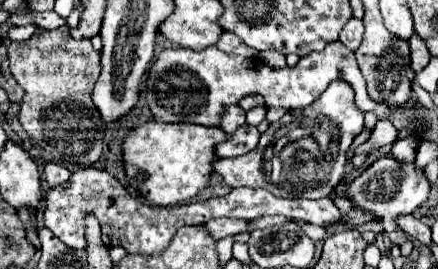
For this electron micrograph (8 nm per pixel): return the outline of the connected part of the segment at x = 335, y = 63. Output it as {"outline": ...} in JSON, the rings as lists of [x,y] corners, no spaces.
{"outline":[[[340,41],[326,45],[324,51],[308,53],[298,61],[298,65],[284,69],[272,69],[256,59],[244,59],[240,55],[226,55],[218,47],[210,47],[200,53],[182,47],[164,49],[150,67],[146,101],[156,121],[166,123],[186,121],[214,127],[220,125],[224,111],[230,105],[238,105],[238,101],[246,95],[260,93],[262,97],[266,97],[268,107],[304,109],[310,103],[314,103],[334,79],[344,79],[352,85],[356,93],[356,103],[362,111],[376,111],[378,119],[390,117],[386,105],[370,99],[354,51],[344,47]]]}

